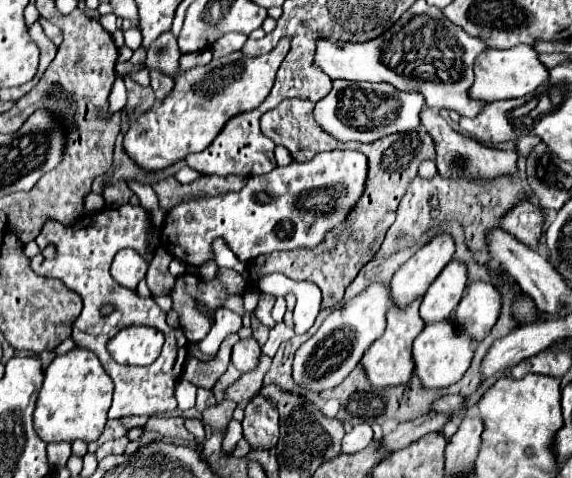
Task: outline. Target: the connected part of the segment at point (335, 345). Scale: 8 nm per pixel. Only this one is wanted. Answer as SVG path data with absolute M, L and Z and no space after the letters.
M375 283L367 287L361 295L347 301L341 309L331 311L323 319L319 331L297 349L293 359L295 383L315 393L341 385L343 379L357 367L365 349L369 349L369 345L383 335L385 313L389 311L389 307L391 307L389 287Z

